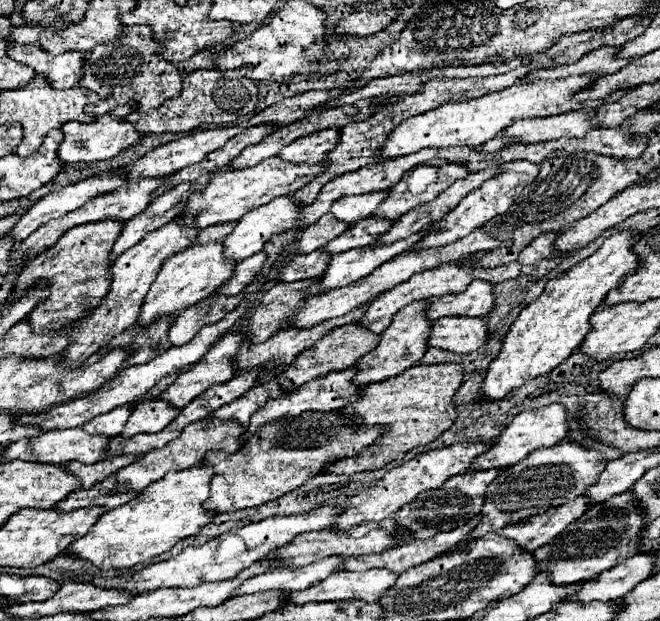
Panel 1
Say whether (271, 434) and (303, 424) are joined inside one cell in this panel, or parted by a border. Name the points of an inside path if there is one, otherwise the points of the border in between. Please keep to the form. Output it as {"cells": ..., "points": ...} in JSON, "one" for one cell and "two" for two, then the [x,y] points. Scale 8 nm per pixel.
{"cells":"one","points":[[287,431]]}

